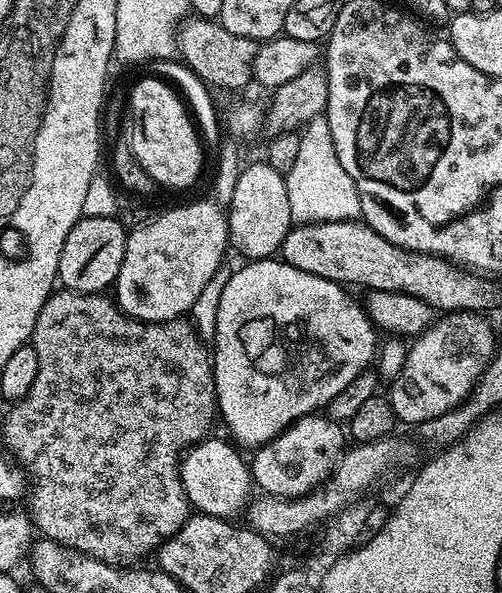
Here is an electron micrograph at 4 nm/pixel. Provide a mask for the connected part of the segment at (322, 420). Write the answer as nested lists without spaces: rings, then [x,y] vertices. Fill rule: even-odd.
[[[310,415],[301,417],[293,422],[288,429],[281,432],[278,437],[272,437],[265,445],[256,450],[257,453],[251,459],[251,481],[257,485],[262,494],[270,493],[276,497],[301,497],[304,493],[309,493],[317,485],[320,485],[337,462],[341,460],[341,454],[347,445],[347,433],[338,422],[333,421],[327,415]]]

